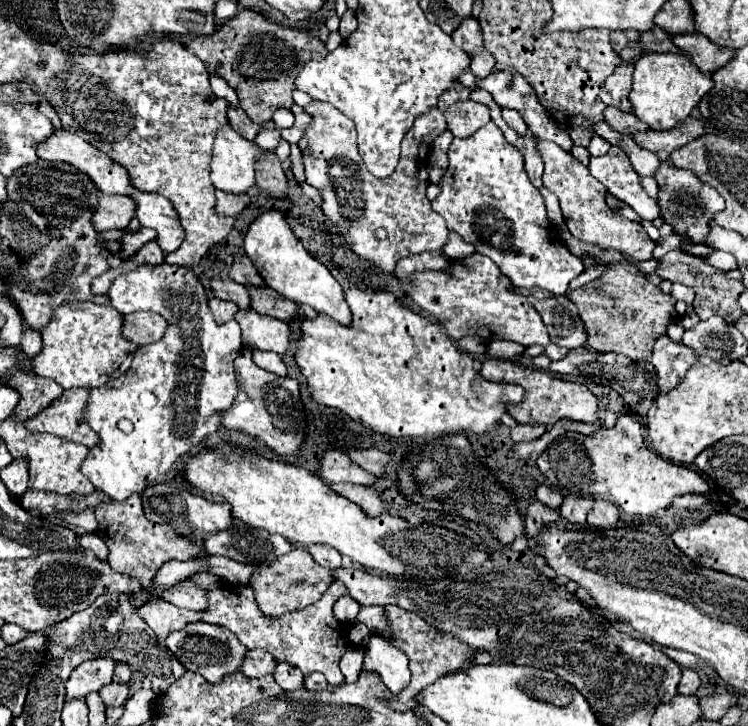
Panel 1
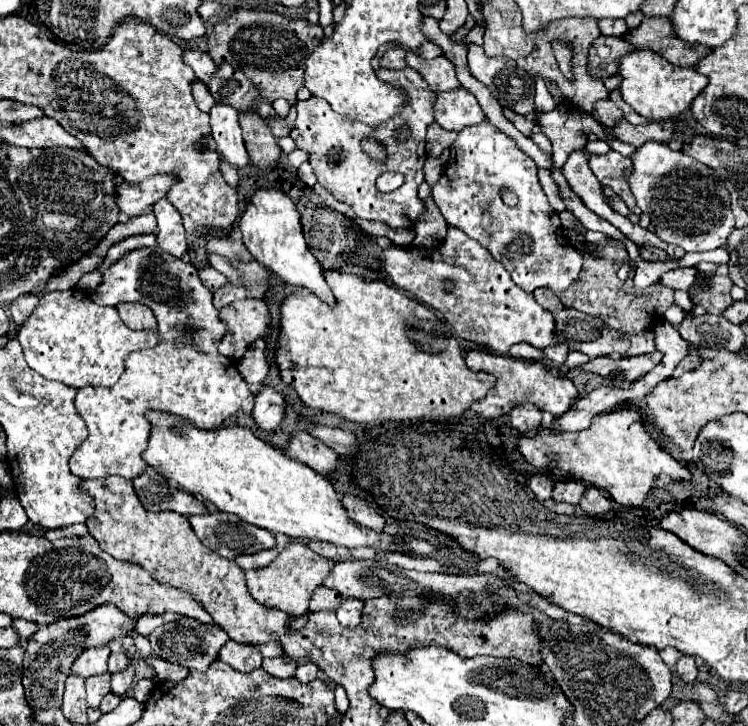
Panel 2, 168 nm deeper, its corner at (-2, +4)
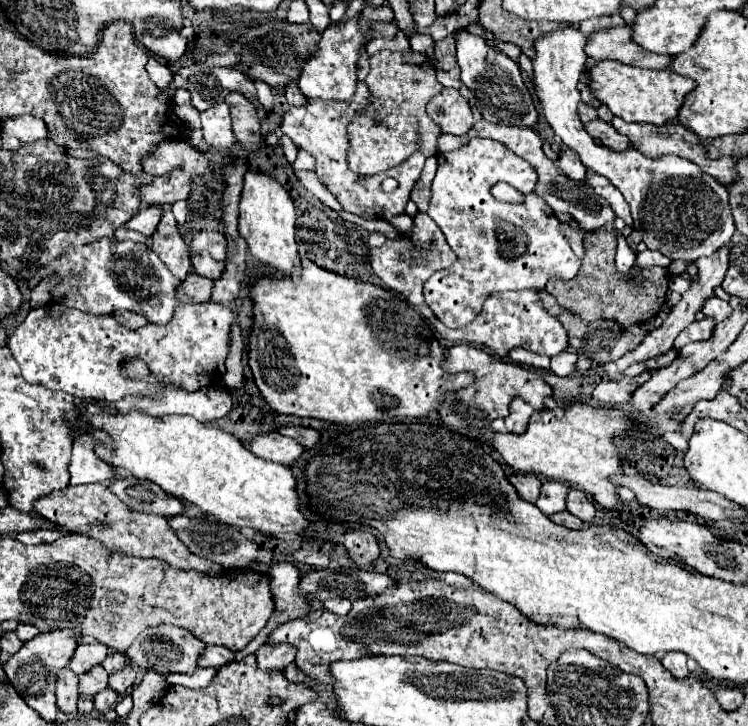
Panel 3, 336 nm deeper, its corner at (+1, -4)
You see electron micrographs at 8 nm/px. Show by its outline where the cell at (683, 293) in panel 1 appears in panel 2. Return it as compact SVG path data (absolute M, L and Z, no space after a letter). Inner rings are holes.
M695 267L683 268L683 270L671 270L667 274L661 276L661 282L673 290L681 288L681 290L689 290L689 286L692 286L695 282L695 276L697 276L697 270Z

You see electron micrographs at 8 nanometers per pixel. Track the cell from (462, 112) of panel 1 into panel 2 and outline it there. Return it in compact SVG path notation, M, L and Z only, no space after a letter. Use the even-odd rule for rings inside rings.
M465 88L439 92L433 108L435 108L435 122L441 124L445 130L459 132L467 126L473 126L485 120L485 114L479 102Z

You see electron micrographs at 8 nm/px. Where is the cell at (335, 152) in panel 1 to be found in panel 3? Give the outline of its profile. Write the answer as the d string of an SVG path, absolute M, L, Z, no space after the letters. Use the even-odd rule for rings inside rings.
M362 82L362 86L358 86L356 90L356 96L354 96L354 102L346 102L346 106L338 106L338 102L318 102L318 100L310 100L310 104L302 106L302 108L290 108L286 114L284 114L284 120L282 120L282 132L292 138L292 142L310 152L316 160L316 174L320 178L320 182L336 196L336 200L342 204L344 210L352 212L352 214L358 214L362 218L370 218L370 220L392 220L394 216L402 214L408 202L408 196L414 188L414 184L418 182L420 178L420 172L424 168L424 160L426 156L416 150L412 156L405 160L398 167L390 168L382 174L374 174L372 178L370 176L360 176L356 172L352 172L348 168L348 148L350 148L350 138L348 138L348 124L354 116L366 112L370 106L372 98L370 98L370 90L366 86L366 82ZM384 178L396 178L400 182L398 190L392 192L392 194L384 194L380 190L380 184Z

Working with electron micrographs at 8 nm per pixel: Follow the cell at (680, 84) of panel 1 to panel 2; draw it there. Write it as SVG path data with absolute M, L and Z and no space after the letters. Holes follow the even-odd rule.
M633 50L619 58L619 76L623 78L619 90L623 100L647 120L673 120L689 108L693 98L707 86L707 78L695 68L673 66L653 50Z

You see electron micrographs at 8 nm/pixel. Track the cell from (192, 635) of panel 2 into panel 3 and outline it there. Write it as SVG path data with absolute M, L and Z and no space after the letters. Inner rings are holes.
M156 626L156 628L148 628L144 630L134 644L126 650L126 656L130 660L134 660L136 666L146 668L146 670L154 670L158 674L170 674L170 672L180 672L180 674L194 674L198 670L198 658L204 652L206 644L200 642L194 634L190 634L184 628L176 628L176 626Z

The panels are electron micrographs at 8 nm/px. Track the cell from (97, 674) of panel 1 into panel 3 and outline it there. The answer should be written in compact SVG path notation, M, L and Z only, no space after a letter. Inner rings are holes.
M80 642L78 650L74 652L74 658L70 660L68 668L82 676L86 672L90 672L94 666L98 666L104 658L108 656L108 648L100 642Z

